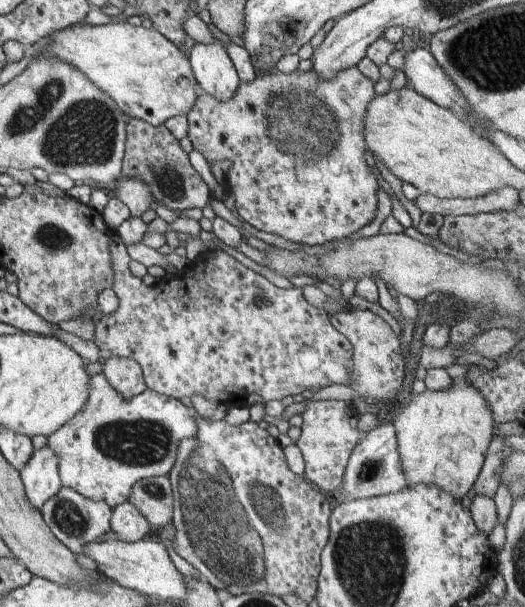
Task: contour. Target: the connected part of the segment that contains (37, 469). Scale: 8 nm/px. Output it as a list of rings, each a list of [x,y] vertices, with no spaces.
[[[49,446],[36,450],[26,467],[21,471],[26,496],[31,506],[42,510],[47,501],[62,490],[62,478],[59,471],[59,456]]]

